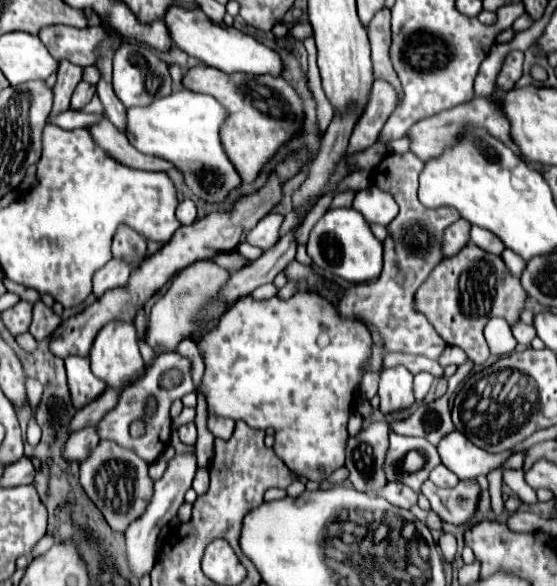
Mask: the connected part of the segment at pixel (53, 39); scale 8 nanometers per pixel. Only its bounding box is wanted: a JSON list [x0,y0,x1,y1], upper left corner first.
[37,24,107,68]

